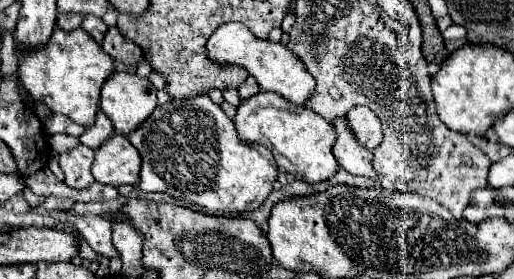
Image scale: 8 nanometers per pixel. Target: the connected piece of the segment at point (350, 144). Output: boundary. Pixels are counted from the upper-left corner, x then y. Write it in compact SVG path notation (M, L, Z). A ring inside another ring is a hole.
M337 116L333 120L333 128L337 132L337 142L333 146L333 154L339 162L339 166L343 166L347 172L353 172L359 176L369 176L375 180L375 172L371 168L373 152L367 150L365 146L361 146L361 142L355 138L353 130L347 126L347 118Z

